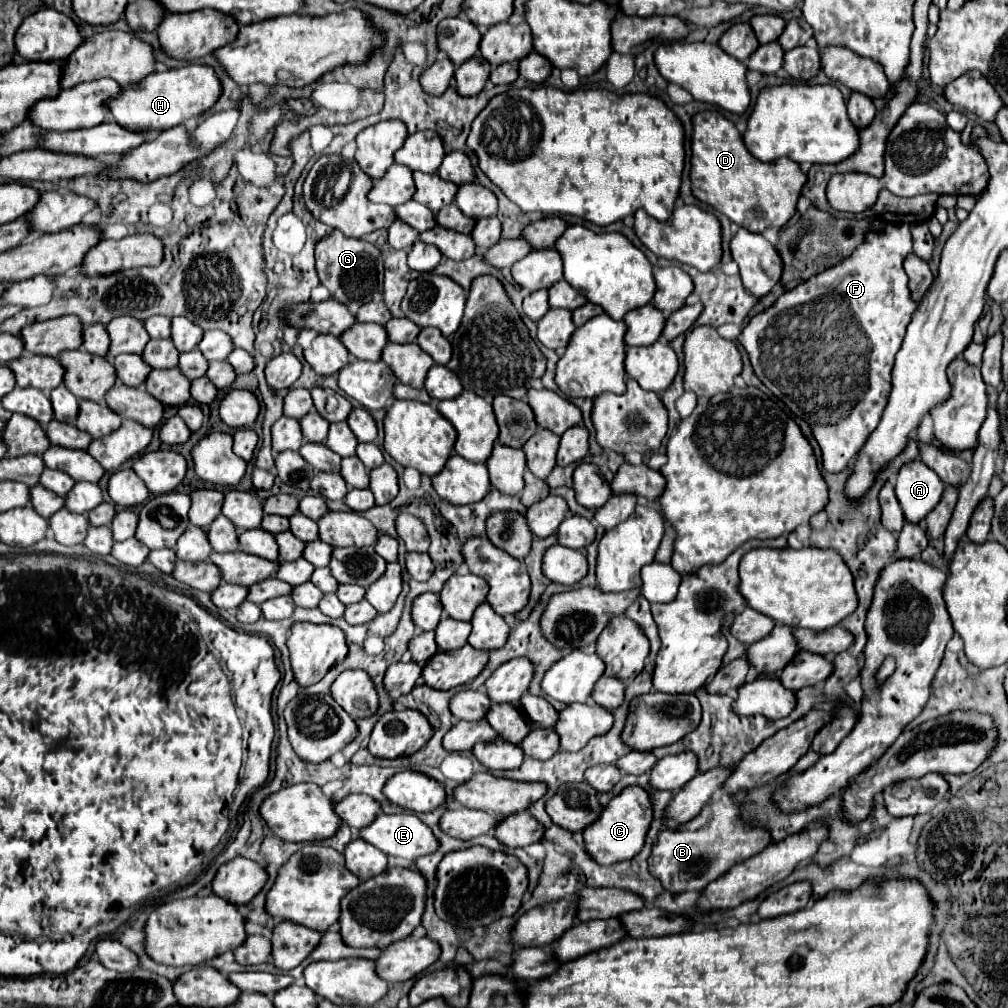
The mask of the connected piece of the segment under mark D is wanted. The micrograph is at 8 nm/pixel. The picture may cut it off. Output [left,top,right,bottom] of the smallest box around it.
[692,110,806,234]

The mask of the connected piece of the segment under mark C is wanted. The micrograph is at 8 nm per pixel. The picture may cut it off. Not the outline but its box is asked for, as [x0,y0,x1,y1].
[584,786,654,864]

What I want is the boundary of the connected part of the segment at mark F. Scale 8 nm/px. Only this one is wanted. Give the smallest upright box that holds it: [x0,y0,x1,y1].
[738,224,916,472]

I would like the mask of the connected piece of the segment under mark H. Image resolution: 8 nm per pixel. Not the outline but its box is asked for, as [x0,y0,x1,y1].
[108,64,222,130]

